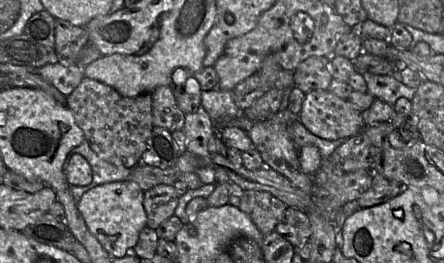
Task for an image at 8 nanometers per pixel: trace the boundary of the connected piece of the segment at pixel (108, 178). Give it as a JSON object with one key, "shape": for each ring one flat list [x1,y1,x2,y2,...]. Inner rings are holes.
{"shape":[[86,139,71,151,71,154,73,153,78,153,85,157,92,168,93,179,89,184,89,189,108,182,128,180,132,172,130,168,116,166,100,158,90,148]]}

